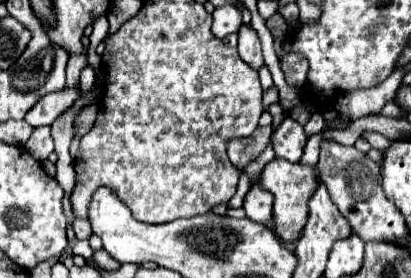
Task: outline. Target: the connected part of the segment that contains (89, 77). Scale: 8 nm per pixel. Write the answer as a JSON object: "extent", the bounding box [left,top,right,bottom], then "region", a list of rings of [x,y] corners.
{"extent":[81,64,95,96],"region":[[[87,64],[87,66],[81,70],[81,96],[83,96],[85,92],[89,92],[89,88],[93,86],[93,82],[95,82],[95,70]]]}

